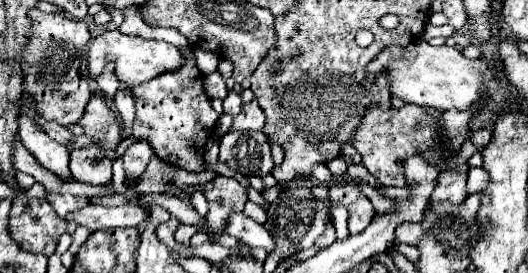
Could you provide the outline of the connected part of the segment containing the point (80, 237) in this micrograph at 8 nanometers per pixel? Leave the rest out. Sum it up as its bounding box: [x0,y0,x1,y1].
[69,227,91,255]

